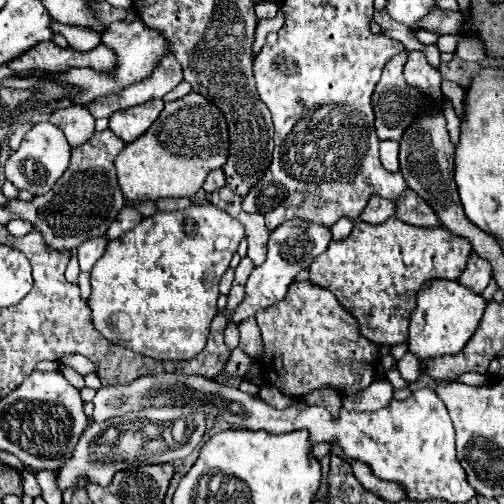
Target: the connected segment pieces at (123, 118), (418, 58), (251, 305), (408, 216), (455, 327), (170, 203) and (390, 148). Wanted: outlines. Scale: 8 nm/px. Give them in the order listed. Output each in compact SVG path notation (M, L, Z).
M148 100L144 104L126 108L124 112L114 112L110 116L110 130L124 142L134 142L152 126L162 108L164 108L162 100Z
M412 50L408 52L408 60L404 66L404 78L408 84L422 88L424 92L428 92L430 96L440 96L440 72L436 68L432 68L426 60L426 54L420 50Z
M288 220L284 224L280 224L280 228L276 228L270 234L268 240L268 258L262 266L254 268L254 272L250 274L248 282L246 282L246 298L244 302L236 308L236 312L232 314L232 322L238 324L244 318L256 316L258 310L268 308L272 304L276 304L278 300L282 300L288 292L288 286L292 284L292 280L296 278L296 274L304 268L308 268L312 264L312 260L316 256L320 256L328 244L332 240L332 232L330 226L322 226L322 224L312 224L308 220Z
M412 190L404 192L404 196L396 200L396 218L400 218L406 224L422 228L442 226L440 220L436 220L436 212L432 212L432 208L428 208L428 204Z
M430 280L418 292L416 308L410 316L410 334L408 344L410 352L420 360L436 358L436 356L456 356L466 342L474 336L476 326L480 324L486 308L486 298L482 294L472 292L472 288L464 288L458 280Z
M160 198L160 200L156 200L156 206L160 212L184 210L188 204L190 204L190 198Z
M392 140L380 142L380 160L386 170L398 172L398 150L400 150L398 142L392 142Z

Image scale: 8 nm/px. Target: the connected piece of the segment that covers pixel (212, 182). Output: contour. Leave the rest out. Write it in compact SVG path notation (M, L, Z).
M214 170L214 172L210 172L208 178L206 178L206 182L204 182L204 190L206 190L206 194L212 194L212 192L224 188L224 186L226 186L226 178L224 178L224 172L222 172L222 170Z

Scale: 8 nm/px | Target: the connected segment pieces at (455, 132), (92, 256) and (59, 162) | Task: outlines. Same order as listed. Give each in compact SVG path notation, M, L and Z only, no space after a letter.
M448 99L448 102L446 103L446 108L444 110L444 116L446 118L446 127L449 132L450 141L455 147L459 140L460 121L457 120L459 118L455 114L453 105L449 99Z
M104 236L100 238L92 238L86 240L80 248L78 248L78 264L80 264L80 272L90 272L92 266L96 264L96 260L104 254L108 240Z
M38 122L24 134L20 148L8 158L4 174L16 188L26 188L32 194L46 194L66 172L68 162L70 162L70 144L66 142L66 136L54 124Z

